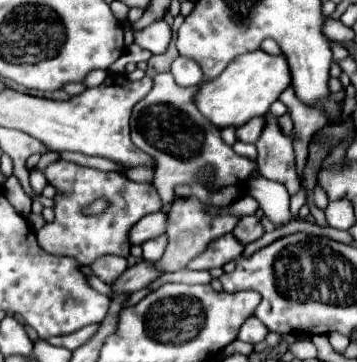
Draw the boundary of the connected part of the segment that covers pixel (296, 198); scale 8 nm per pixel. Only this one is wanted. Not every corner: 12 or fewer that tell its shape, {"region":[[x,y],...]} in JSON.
{"region":[[301,185],[299,193],[291,197],[291,213],[297,217],[301,205],[309,199],[307,189]]}

